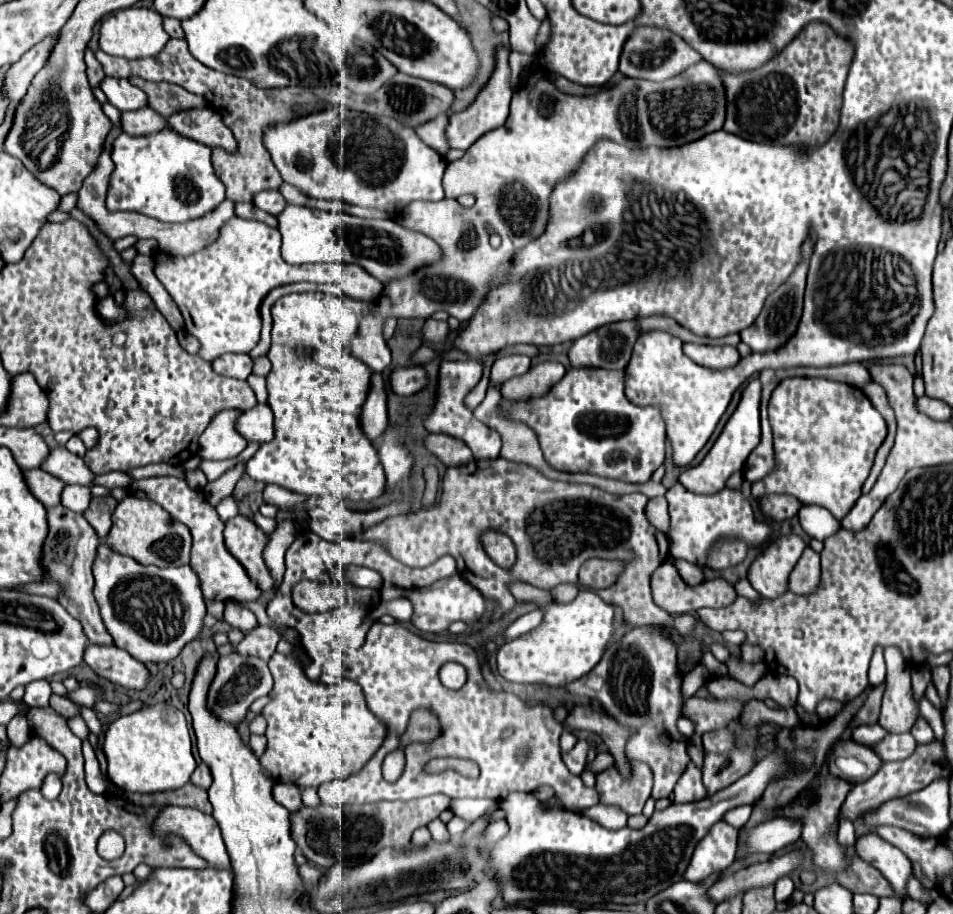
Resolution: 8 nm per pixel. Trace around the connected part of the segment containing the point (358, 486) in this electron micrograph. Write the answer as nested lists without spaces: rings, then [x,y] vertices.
[[[303,292],[292,293],[292,295],[284,295],[280,301],[274,303],[272,307],[272,319],[274,319],[274,327],[272,327],[272,347],[268,351],[268,359],[272,363],[272,371],[270,375],[266,377],[268,381],[268,405],[272,407],[274,411],[274,429],[276,429],[276,435],[270,443],[262,445],[256,455],[246,463],[246,475],[252,477],[254,481],[262,481],[262,483],[278,483],[290,491],[296,491],[296,493],[304,493],[304,495],[338,495],[346,501],[374,501],[378,497],[384,495],[384,471],[382,471],[382,465],[380,465],[380,459],[376,455],[376,449],[372,447],[372,441],[366,437],[366,433],[362,431],[362,425],[360,425],[360,413],[362,413],[362,405],[368,397],[368,391],[370,391],[370,379],[372,379],[372,369],[356,359],[352,355],[352,349],[350,349],[350,341],[354,339],[354,335],[358,333],[358,317],[352,309],[348,309],[340,298],[331,294],[325,294],[320,292]]]

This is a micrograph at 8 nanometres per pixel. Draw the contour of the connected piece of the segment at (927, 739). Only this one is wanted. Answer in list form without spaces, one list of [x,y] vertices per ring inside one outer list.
[[[922,717],[916,719],[916,723],[914,723],[914,727],[910,729],[910,733],[914,735],[914,739],[916,739],[918,743],[932,743],[932,741],[934,741],[932,727],[930,727],[930,725],[926,723],[926,719],[922,719]]]

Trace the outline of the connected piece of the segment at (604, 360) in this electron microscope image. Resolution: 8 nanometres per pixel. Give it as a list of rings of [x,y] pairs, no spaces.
[[[640,321],[604,325],[572,343],[570,363],[572,367],[624,369],[630,361],[632,347],[642,333]]]

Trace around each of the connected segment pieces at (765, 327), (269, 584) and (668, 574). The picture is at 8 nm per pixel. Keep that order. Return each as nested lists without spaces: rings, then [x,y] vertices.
[[[808,257],[796,267],[796,273],[790,275],[790,279],[780,285],[768,299],[758,315],[758,319],[742,331],[742,341],[754,351],[754,353],[768,353],[772,349],[780,349],[798,329],[800,317],[802,317],[802,297],[804,297],[804,285],[806,285],[806,271],[808,271]]]
[[[236,515],[234,519],[226,521],[224,539],[228,551],[232,551],[232,555],[244,565],[260,589],[268,595],[274,595],[276,581],[262,557],[262,551],[268,545],[268,535],[252,521],[252,517]]]
[[[664,561],[652,575],[652,596],[659,607],[668,609],[668,613],[674,615],[674,613],[694,613],[700,607],[726,607],[736,597],[736,591],[724,579],[712,579],[698,585],[686,585],[676,565],[672,561]]]

